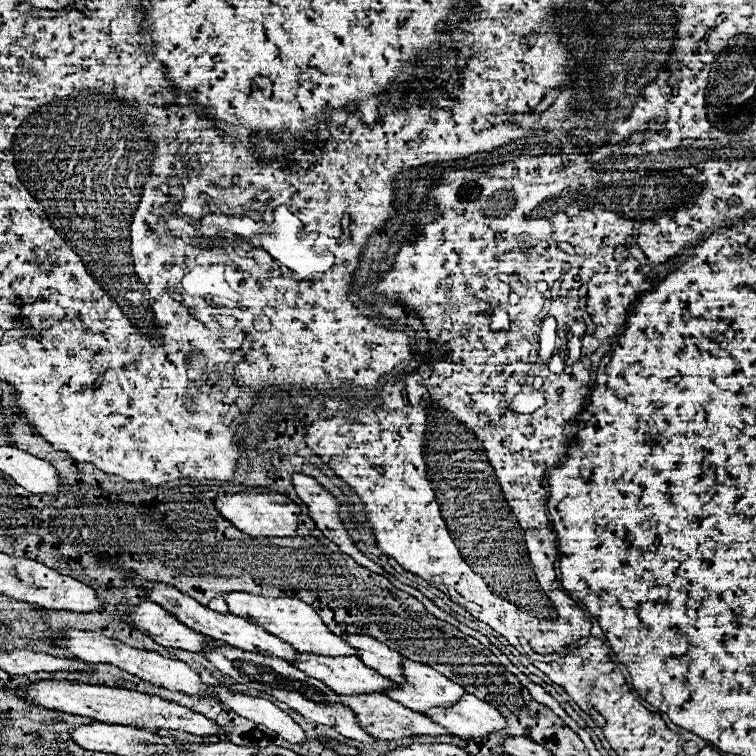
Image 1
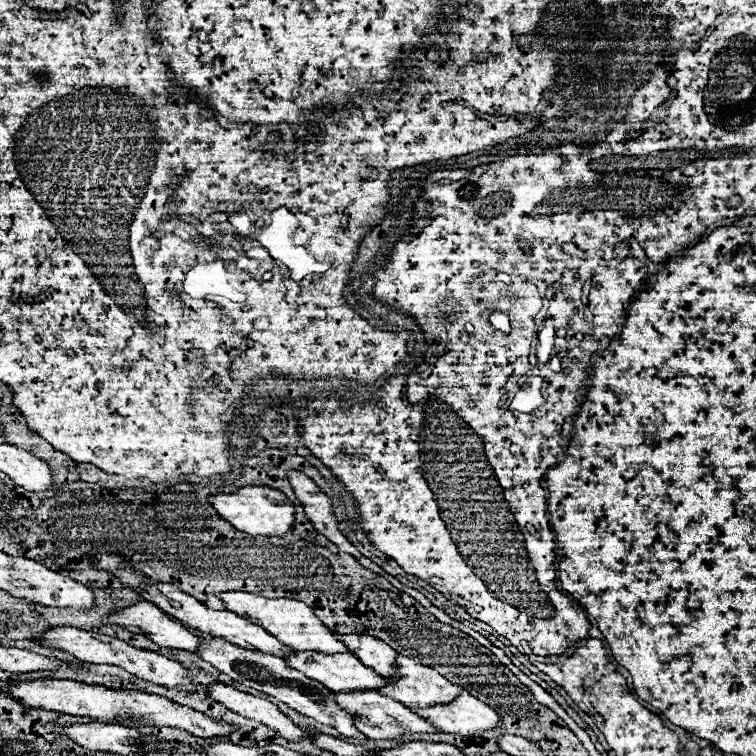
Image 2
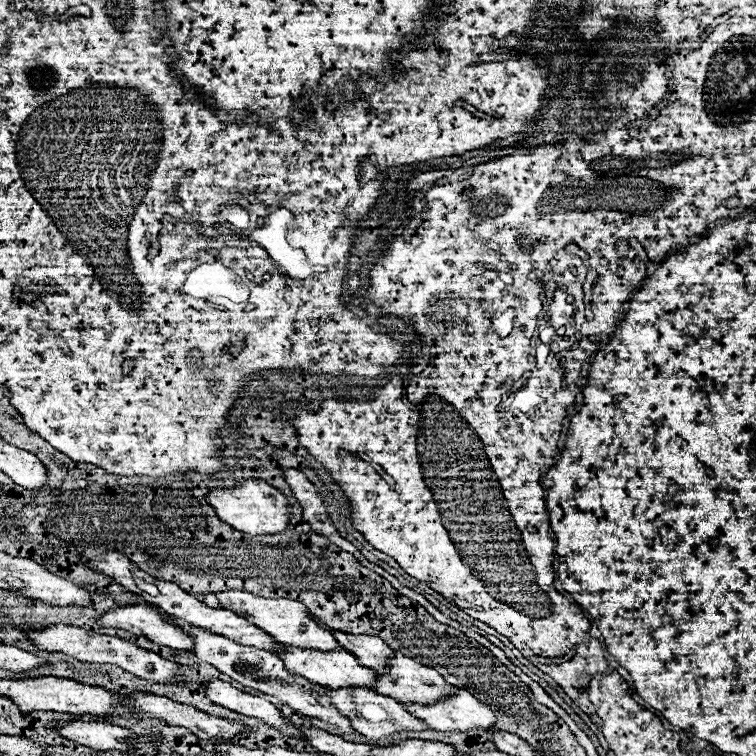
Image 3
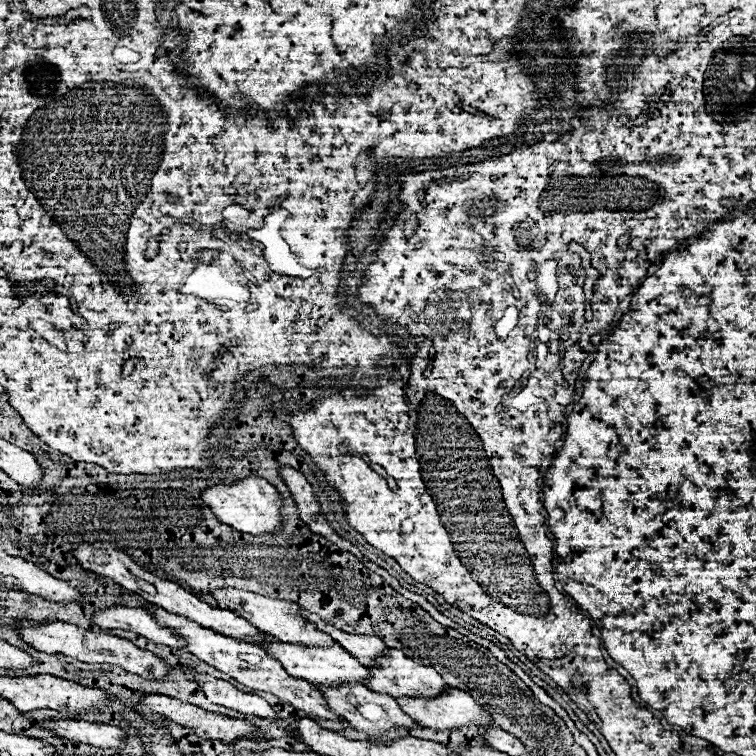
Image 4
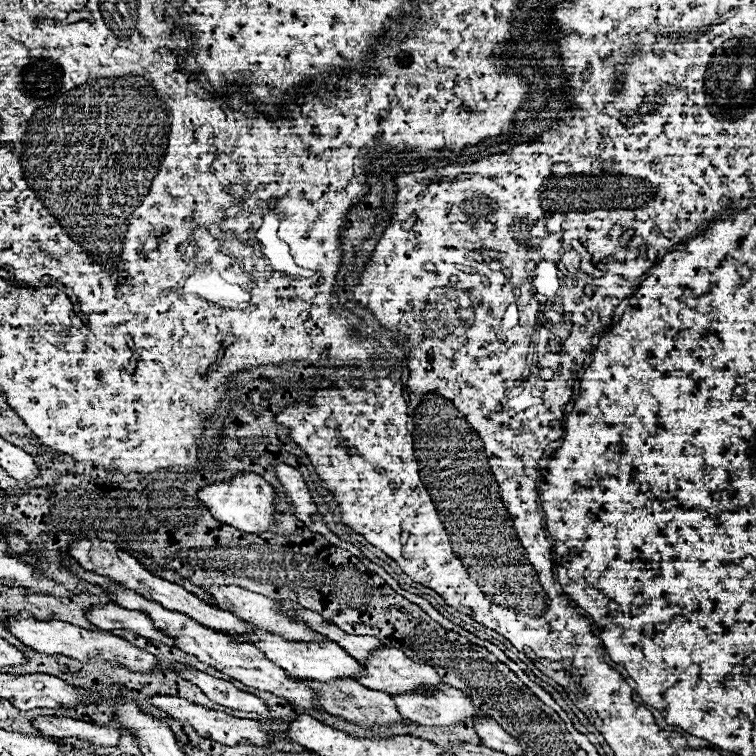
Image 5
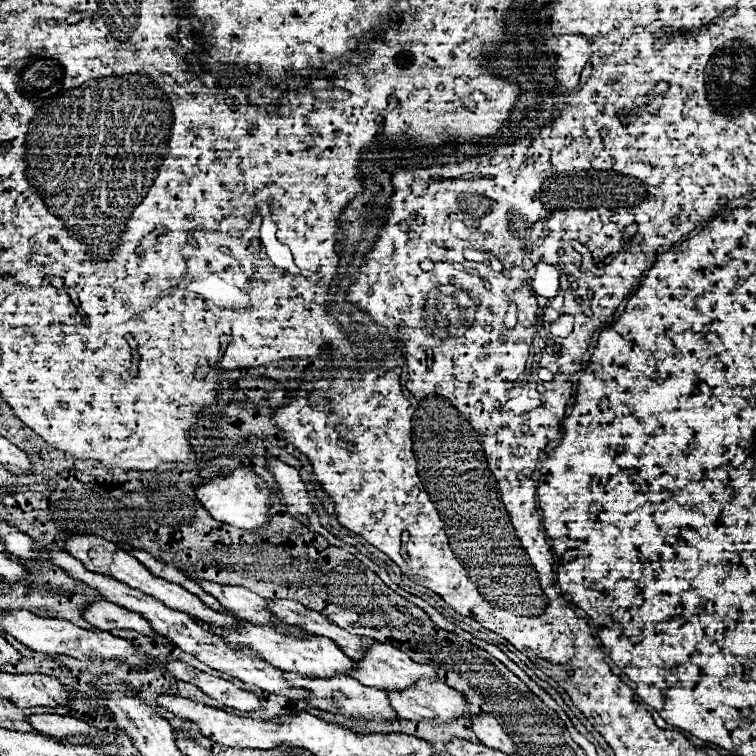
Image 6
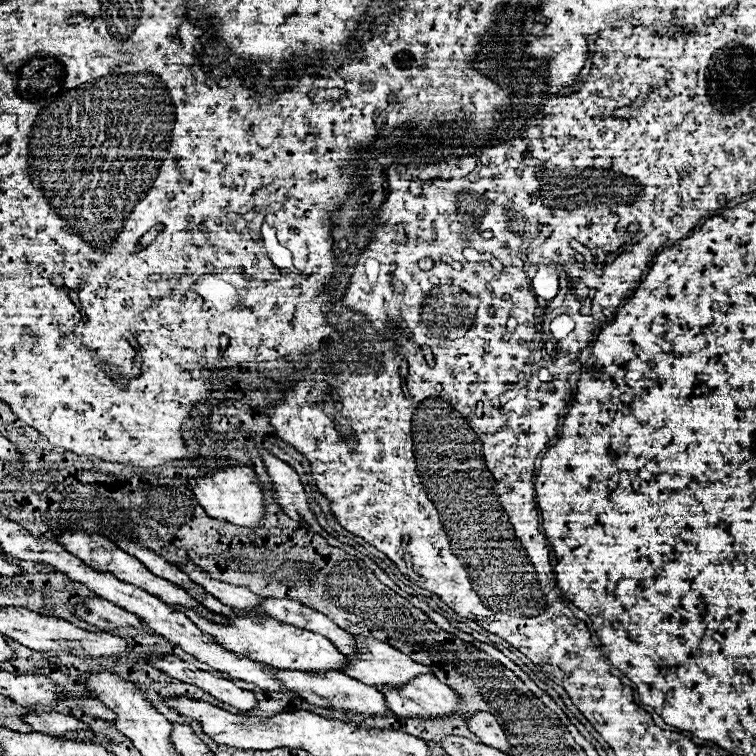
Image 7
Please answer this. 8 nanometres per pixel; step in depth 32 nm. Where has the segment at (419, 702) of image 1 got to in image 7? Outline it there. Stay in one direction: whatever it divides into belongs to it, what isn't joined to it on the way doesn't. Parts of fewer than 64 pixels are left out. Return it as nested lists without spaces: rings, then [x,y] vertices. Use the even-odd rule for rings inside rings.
[[[358,636],[358,642],[362,646],[360,656],[348,658],[350,666],[344,672],[368,686],[406,686],[420,674],[432,674],[430,666],[410,660],[386,642],[368,636]]]

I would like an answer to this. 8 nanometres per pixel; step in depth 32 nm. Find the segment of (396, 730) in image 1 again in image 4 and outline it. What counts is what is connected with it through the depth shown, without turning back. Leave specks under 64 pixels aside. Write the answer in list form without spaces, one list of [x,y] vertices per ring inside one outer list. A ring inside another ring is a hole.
[[[320,684],[320,690],[324,690],[324,696],[328,698],[328,706],[332,706],[336,714],[342,714],[342,718],[346,718],[356,730],[366,732],[370,738],[380,738],[384,732],[392,732],[398,728],[408,728],[408,730],[422,728],[416,720],[412,720],[408,714],[402,712],[402,708],[392,696],[374,692],[362,684],[344,684],[344,686],[322,686]]]

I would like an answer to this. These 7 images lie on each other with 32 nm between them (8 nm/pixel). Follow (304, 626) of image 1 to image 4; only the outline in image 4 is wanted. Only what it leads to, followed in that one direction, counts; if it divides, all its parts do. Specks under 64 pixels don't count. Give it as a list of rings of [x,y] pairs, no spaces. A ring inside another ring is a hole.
[[[224,588],[224,590],[214,590],[212,592],[214,598],[218,600],[220,608],[228,608],[228,610],[236,610],[236,614],[240,614],[242,618],[248,618],[248,622],[252,622],[256,628],[264,630],[266,634],[280,638],[282,642],[288,644],[298,644],[298,646],[320,646],[320,648],[330,648],[336,642],[322,630],[318,630],[312,622],[308,622],[300,612],[304,610],[298,602],[290,602],[290,600],[274,600],[274,598],[266,598],[254,592],[246,592],[246,590],[238,590],[238,588]]]

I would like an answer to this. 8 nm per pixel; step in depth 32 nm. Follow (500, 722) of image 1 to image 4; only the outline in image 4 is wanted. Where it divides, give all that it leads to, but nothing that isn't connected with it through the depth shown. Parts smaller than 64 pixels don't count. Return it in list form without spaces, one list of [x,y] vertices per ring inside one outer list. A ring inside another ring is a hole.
[[[448,690],[444,698],[434,698],[432,702],[402,698],[398,700],[400,708],[416,718],[422,726],[434,730],[452,730],[452,728],[468,728],[468,726],[490,726],[492,714],[488,710],[480,710],[484,706],[476,706],[476,700],[464,690]]]

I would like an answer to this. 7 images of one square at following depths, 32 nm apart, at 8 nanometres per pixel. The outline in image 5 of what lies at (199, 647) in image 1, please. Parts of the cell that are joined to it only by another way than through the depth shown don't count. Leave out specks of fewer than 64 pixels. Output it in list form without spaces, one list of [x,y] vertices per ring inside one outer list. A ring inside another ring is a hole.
[[[106,604],[106,606],[96,606],[90,614],[88,620],[98,626],[100,630],[132,630],[144,638],[150,638],[154,642],[162,642],[166,646],[176,646],[176,640],[168,636],[164,630],[158,630],[152,622],[152,618],[140,610],[128,610],[118,604]]]

